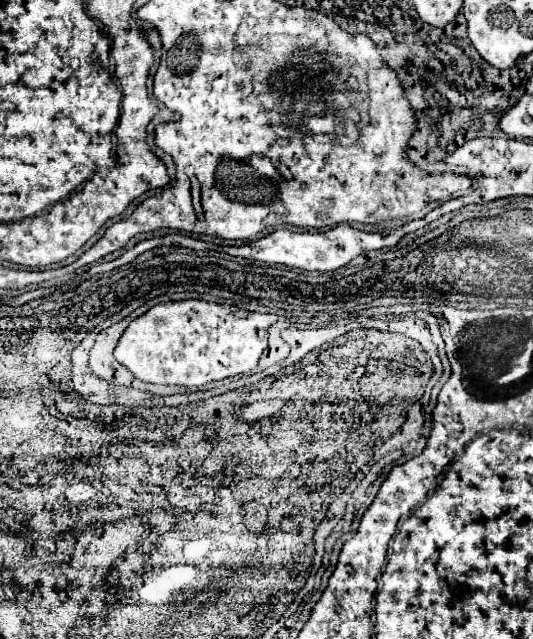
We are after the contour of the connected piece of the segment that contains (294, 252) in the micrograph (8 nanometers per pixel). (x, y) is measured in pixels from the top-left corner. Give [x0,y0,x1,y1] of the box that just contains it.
[270,224,386,272]

